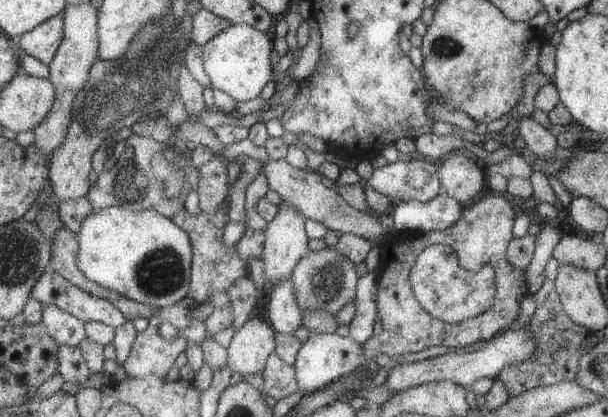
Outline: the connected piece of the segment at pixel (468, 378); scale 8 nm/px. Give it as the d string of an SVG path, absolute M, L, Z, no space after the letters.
M527 324L523 328L508 330L499 337L493 336L485 347L472 353L443 354L421 361L398 363L388 371L382 385L387 391L398 392L429 382L449 380L467 389L480 377L493 379L504 365L520 364L532 352L535 344Z

